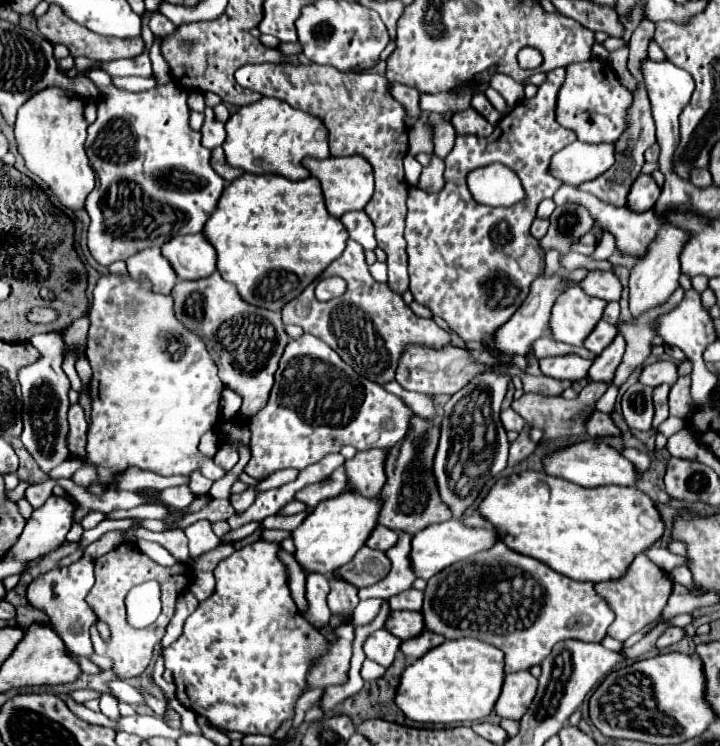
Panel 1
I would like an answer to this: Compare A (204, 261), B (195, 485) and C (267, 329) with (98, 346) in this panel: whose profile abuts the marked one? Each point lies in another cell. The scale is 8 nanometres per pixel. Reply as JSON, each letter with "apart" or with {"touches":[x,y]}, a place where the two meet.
{"A":"apart","B":{"touches":[202,474]},"C":{"touches":[200,336]}}

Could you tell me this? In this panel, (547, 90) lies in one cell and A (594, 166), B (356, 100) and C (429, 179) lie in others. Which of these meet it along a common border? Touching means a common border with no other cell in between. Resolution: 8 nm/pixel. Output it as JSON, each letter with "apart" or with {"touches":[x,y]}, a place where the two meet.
{"A":{"touches":[552,157]},"B":{"touches":[406,241]},"C":{"touches":[443,182]}}

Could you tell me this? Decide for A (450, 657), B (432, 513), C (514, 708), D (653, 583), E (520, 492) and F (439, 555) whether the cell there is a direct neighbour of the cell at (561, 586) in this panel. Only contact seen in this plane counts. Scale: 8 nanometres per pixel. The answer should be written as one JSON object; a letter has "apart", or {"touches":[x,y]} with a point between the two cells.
{"A":{"touches":[484,642]},"B":"apart","C":{"touches":[517,670]},"D":{"touches":[607,605]},"E":{"touches":[546,564]},"F":{"touches":[464,559]}}

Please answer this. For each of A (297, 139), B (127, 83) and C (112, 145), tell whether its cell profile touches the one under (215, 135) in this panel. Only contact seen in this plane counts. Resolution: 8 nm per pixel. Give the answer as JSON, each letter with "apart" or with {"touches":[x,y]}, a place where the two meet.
{"A":{"touches":[225,134]},"B":"apart","C":{"touches":[202,143]}}

